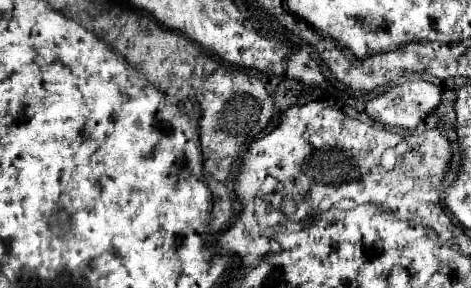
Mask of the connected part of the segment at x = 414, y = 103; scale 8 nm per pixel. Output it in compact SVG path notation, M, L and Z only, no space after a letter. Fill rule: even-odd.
M406 80L404 84L382 92L382 96L370 99L365 112L374 120L388 122L388 126L398 126L402 122L406 126L400 128L416 128L418 122L426 118L426 114L430 114L438 104L440 90L434 84L426 80Z

